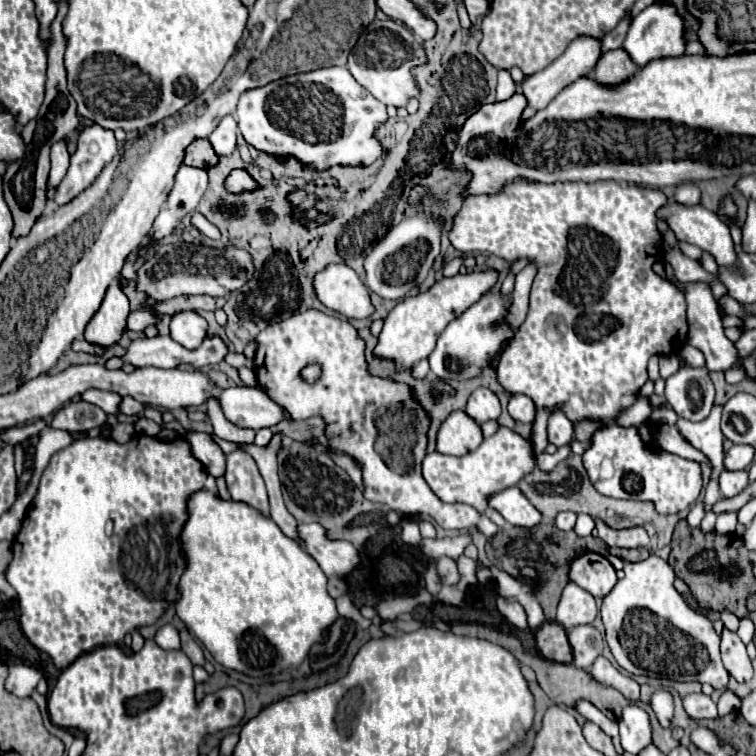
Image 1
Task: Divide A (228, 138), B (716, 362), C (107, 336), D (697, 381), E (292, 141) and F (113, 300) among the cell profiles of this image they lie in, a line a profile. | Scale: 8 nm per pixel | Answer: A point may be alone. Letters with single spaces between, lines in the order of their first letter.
A
B
C F
D
E

